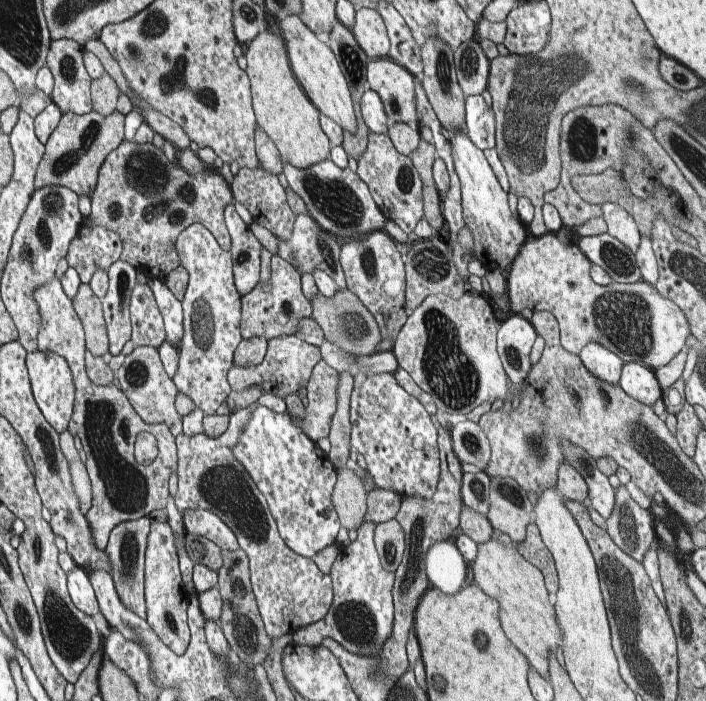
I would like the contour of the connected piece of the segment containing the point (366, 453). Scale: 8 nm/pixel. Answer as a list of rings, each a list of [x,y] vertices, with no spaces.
[[[392,373],[353,375],[351,394],[351,446],[366,460],[366,470],[376,487],[393,490],[408,498],[434,498],[440,482],[440,460],[436,444],[436,426],[420,399],[402,387]]]

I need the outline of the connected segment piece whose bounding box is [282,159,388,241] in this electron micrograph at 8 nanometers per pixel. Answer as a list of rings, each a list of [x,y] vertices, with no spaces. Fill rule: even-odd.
[[[326,159],[326,162],[317,162],[306,170],[298,170],[298,167],[282,162],[289,187],[304,200],[309,214],[326,232],[344,241],[358,240],[366,234],[385,229],[388,220],[374,202],[370,188],[348,166],[342,168]]]

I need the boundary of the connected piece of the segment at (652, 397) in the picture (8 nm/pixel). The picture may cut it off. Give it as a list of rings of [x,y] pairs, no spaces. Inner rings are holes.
[[[625,363],[621,372],[621,381],[618,385],[638,402],[646,406],[653,406],[659,398],[663,398],[662,388],[656,374],[644,363]]]

